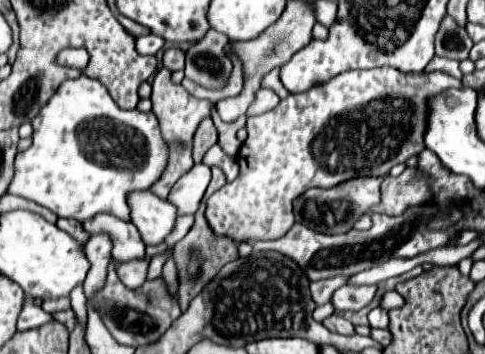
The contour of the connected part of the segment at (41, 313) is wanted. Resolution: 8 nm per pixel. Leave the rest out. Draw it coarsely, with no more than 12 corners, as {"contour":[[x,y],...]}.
{"contour":[[25,298],[17,318],[19,330],[39,328],[51,320],[33,298]]}

